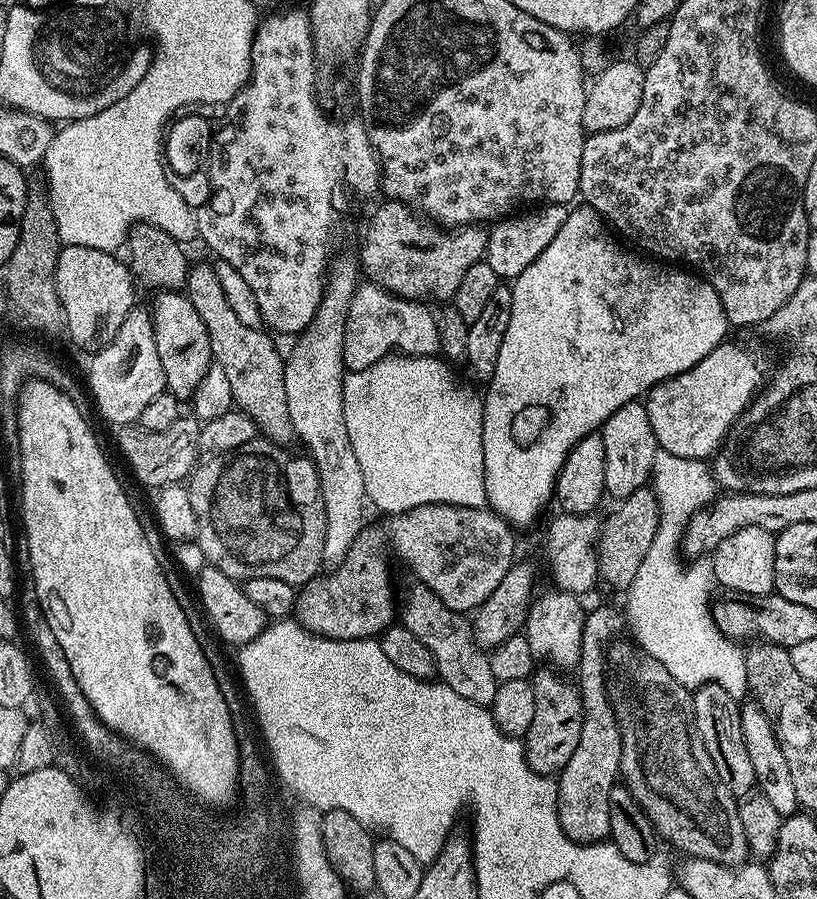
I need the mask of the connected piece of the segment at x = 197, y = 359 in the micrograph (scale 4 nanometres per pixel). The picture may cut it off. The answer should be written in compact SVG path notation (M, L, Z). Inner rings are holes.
M160 290L153 296L156 297L153 298L152 304L150 303L150 311L154 326L154 344L158 346L158 362L162 362L167 391L173 392L182 402L191 401L196 395L196 387L203 381L208 368L214 363L206 322L202 322L202 314L194 310L194 302L190 302L183 291Z

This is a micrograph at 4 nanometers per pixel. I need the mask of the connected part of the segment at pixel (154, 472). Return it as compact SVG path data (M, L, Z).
M192 414L181 415L174 426L166 430L146 430L139 426L124 426L119 429L116 436L116 444L120 447L120 452L124 455L124 460L128 463L130 471L136 475L136 480L140 484L145 484L148 488L159 490L167 488L170 484L180 484L187 481L192 474L192 469L198 463L201 455L200 429L201 421Z

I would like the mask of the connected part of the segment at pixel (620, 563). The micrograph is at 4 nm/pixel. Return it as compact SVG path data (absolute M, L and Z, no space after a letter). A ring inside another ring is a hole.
M645 486L619 501L618 508L620 512L614 512L603 519L596 555L600 562L599 579L620 590L626 590L634 582L638 566L642 566L642 558L646 558L646 553L650 551L650 542L654 542L654 534L660 525L660 507L655 492Z

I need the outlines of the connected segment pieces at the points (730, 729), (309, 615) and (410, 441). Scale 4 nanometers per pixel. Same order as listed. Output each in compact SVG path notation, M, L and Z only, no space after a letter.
M702 684L692 692L692 709L702 746L706 746L706 754L710 754L710 762L714 762L722 786L726 786L732 796L744 798L756 788L756 779L750 753L746 751L746 738L742 738L740 705L736 696L726 694L717 684Z
M361 534L333 572L321 575L299 589L294 609L296 623L307 632L331 640L367 640L379 637L398 616L398 600L392 597L392 580L376 553L376 548Z
M393 354L385 356L376 363L372 363L366 370L351 372L345 375L346 391L344 393L346 431L350 436L350 444L354 455L361 466L362 478L365 479L365 494L367 499L384 512L387 508L396 508L397 513L409 512L418 506L427 504L453 504L459 508L483 508L488 503L486 482L484 481L484 459L482 458L482 422L484 409L481 401L467 396L458 385L452 381L448 367L439 357L433 356L405 356Z

